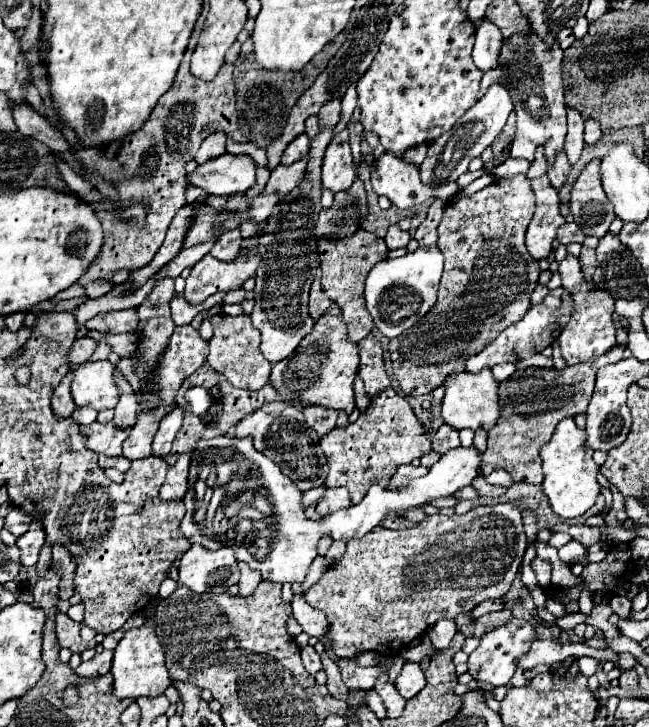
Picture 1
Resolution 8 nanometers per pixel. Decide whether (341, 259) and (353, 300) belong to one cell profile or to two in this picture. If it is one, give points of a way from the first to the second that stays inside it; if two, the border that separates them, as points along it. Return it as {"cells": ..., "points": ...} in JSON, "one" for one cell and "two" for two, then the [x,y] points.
{"cells":"one","points":[[345,267]]}

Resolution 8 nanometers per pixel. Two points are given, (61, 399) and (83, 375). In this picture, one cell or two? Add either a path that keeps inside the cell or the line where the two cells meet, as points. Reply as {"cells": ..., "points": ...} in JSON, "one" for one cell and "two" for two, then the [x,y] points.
{"cells":"two","points":[[71,371],[73,371],[71,393],[72,398],[74,398],[74,402],[76,403],[77,407]]}

